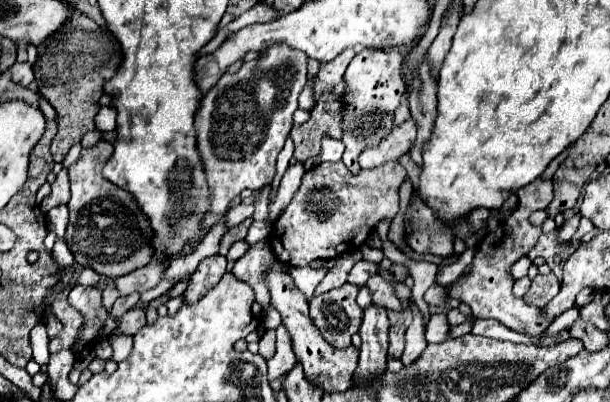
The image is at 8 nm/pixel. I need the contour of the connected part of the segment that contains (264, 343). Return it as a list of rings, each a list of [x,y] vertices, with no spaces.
[[[265,331],[259,341],[259,355],[265,359],[271,359],[275,355],[275,331]]]

